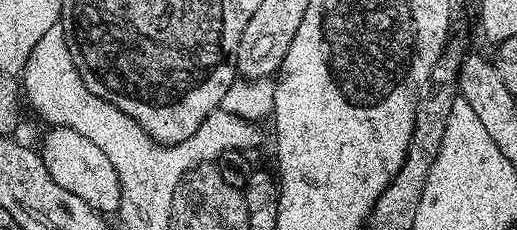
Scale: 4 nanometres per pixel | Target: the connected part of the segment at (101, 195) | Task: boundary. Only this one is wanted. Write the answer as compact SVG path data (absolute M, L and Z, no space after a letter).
M52 127L49 132L44 139L42 154L50 177L54 177L62 189L74 193L74 197L82 197L82 201L86 201L86 205L94 210L101 213L119 212L122 189L118 173L114 165L110 165L110 157L102 153L102 149L94 145L90 137L82 137L82 133L72 127Z

